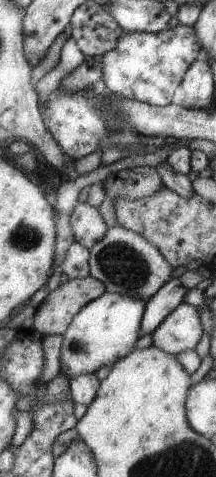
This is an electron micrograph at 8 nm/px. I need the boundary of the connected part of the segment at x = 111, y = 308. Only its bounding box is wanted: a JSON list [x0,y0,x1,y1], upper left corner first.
[60,293,146,380]

